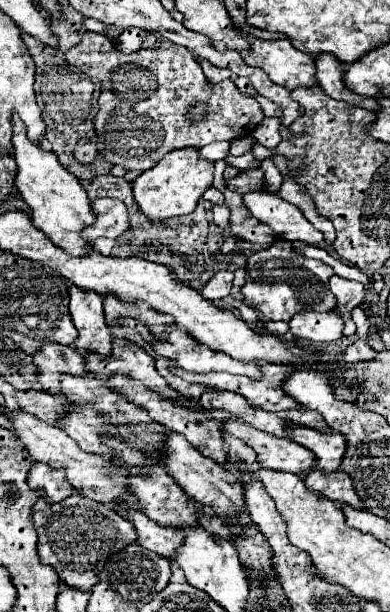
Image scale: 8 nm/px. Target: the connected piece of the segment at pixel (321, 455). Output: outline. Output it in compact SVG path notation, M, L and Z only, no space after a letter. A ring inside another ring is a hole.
M296 427L290 431L290 439L308 447L316 455L320 471L338 471L342 457L346 453L346 437L342 433L322 433L310 427Z

